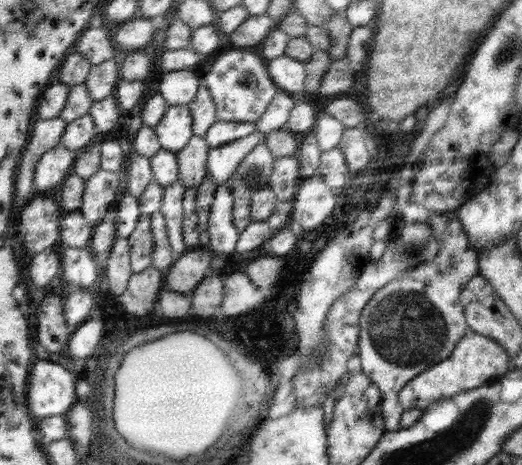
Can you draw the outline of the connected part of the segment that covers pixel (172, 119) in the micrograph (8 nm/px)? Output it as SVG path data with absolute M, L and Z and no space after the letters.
M169 105L161 121L153 127L163 149L174 154L193 137L193 120L185 105Z

